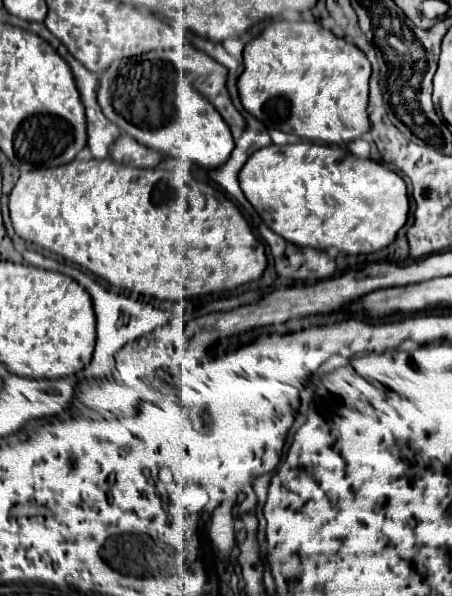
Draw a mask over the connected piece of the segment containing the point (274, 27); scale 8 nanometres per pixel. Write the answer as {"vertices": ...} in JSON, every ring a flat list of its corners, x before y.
{"vertices":[[272,21,262,35,244,47,244,71,238,77,238,93,244,109,270,129,294,133,312,141,320,139,326,143,350,143,370,131,368,79,370,61,356,45,336,37,318,23]]}

